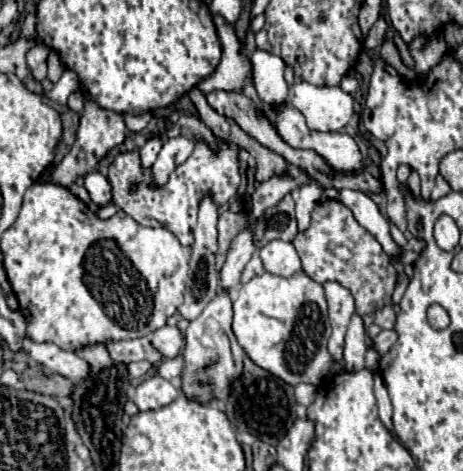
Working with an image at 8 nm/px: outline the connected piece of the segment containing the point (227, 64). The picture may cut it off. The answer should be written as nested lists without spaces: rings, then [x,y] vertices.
[[[214,16],[214,24],[218,28],[218,38],[222,44],[222,60],[214,74],[202,80],[198,88],[204,94],[212,90],[242,90],[248,82],[252,82],[250,60],[240,52],[242,48],[234,34],[234,28],[222,16]]]

